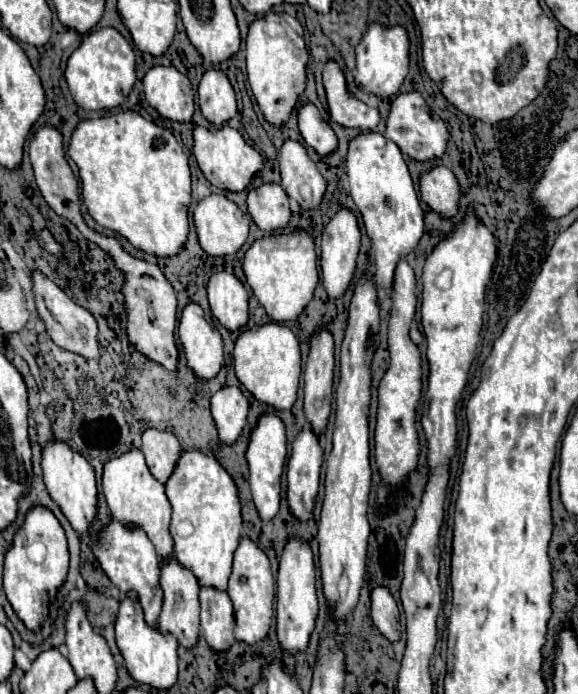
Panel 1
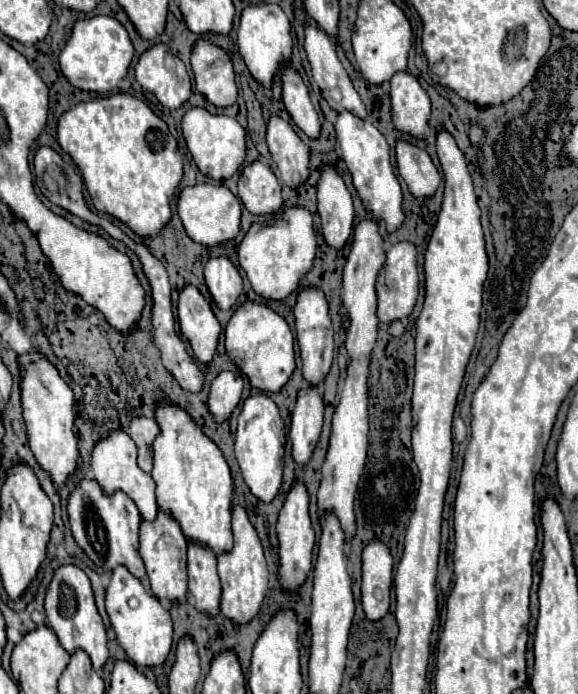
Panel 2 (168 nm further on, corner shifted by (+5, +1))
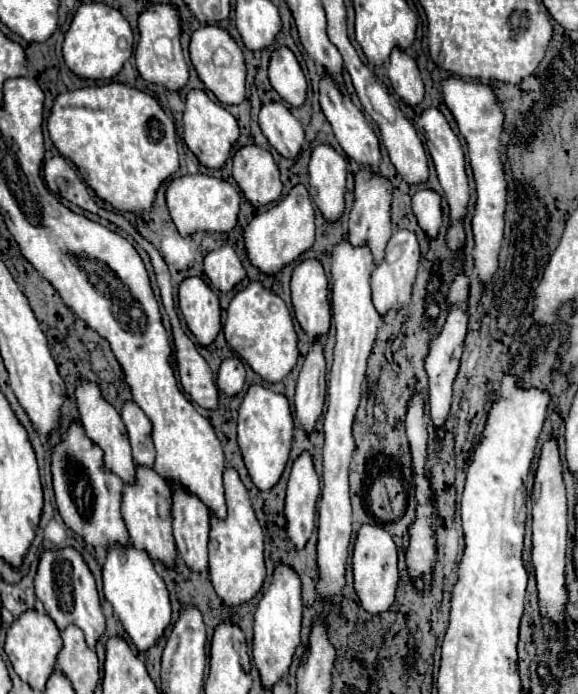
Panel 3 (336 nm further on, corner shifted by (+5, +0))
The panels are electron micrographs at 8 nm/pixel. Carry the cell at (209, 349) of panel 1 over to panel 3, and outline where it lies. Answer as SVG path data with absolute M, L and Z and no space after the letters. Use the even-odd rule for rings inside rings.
M187 277L179 285L179 309L197 341L203 347L211 345L221 329L221 307L217 293L203 279Z

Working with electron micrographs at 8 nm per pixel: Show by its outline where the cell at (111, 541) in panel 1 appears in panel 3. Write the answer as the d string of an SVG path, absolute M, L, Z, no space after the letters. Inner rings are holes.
M73 423L67 429L65 439L53 449L51 473L57 509L73 533L83 537L83 541L95 549L103 547L109 551L113 545L129 545L129 531L121 517L125 483L117 475L103 469L103 451L89 441L81 425Z

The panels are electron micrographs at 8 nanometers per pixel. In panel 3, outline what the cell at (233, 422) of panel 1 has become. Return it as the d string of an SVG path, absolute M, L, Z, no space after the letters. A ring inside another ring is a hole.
M225 359L217 373L217 387L225 397L233 397L243 389L245 367L239 359Z

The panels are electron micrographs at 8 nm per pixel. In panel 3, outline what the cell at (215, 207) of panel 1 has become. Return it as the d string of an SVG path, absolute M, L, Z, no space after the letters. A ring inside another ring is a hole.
M203 173L185 175L173 179L167 187L167 207L177 231L183 237L189 237L197 231L215 231L215 233L229 233L237 225L241 195L239 189L223 179L215 179Z

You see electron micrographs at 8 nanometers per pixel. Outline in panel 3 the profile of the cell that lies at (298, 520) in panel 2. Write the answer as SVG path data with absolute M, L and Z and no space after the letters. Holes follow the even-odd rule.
M303 453L291 467L285 499L287 535L301 551L315 529L315 503L319 497L319 477L309 453Z

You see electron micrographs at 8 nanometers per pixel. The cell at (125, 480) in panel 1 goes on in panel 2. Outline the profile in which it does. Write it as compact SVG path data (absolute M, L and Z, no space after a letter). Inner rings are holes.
M121 428L111 430L105 438L101 438L91 454L91 468L95 474L95 480L101 484L101 488L111 494L115 490L123 490L139 508L141 518L145 520L153 520L157 514L157 500L155 500L155 482L151 478L151 474L143 472L137 466L137 448L135 442L129 438L129 434Z

